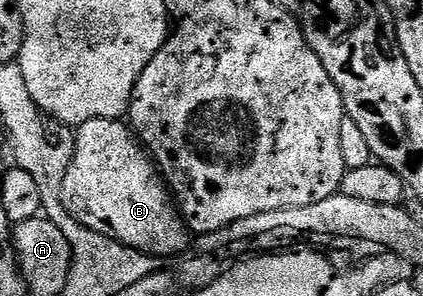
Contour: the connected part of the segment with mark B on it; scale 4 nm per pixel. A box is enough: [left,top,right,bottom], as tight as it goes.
[61,119,191,257]

